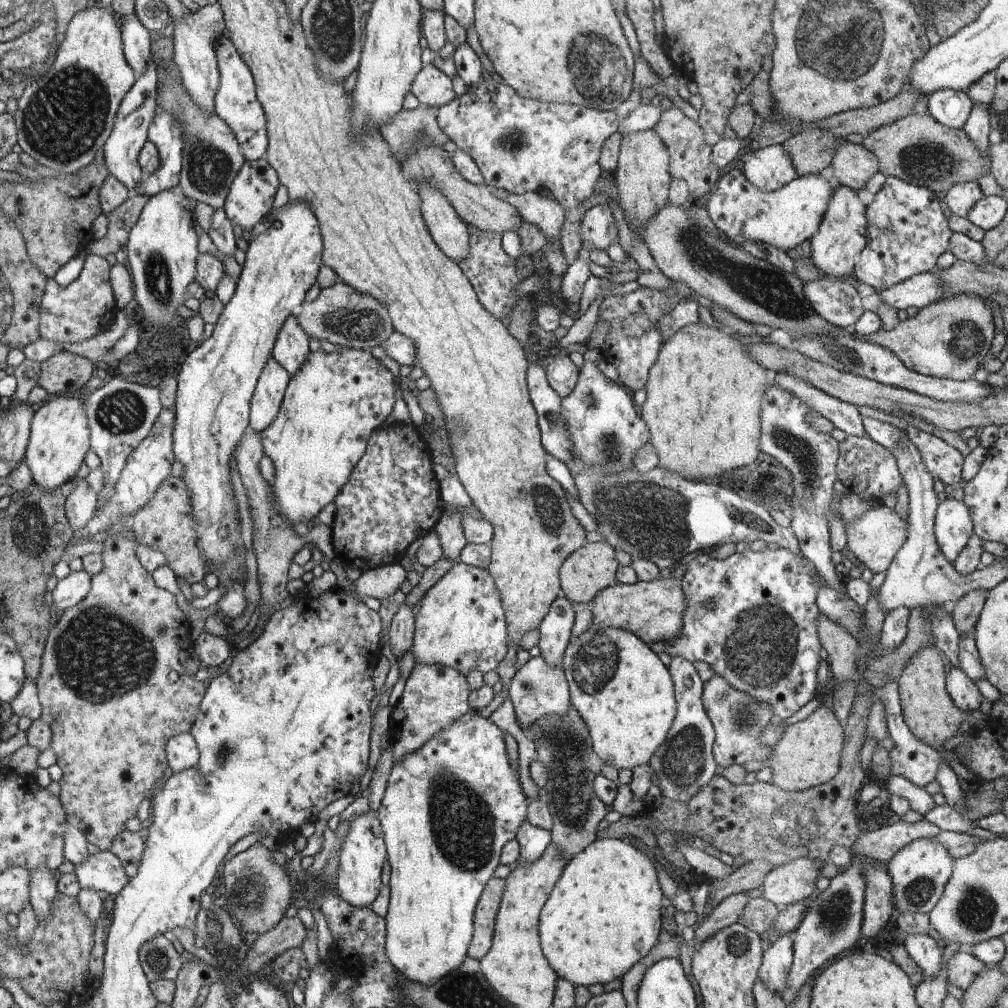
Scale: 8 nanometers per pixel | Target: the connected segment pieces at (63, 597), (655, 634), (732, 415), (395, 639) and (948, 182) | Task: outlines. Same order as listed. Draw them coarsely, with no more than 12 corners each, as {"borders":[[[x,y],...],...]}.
{"borders":[[[72,571],[52,591],[58,613],[76,606],[91,589],[91,574]],[[679,581],[616,583],[591,601],[592,630],[649,643],[683,630]],[[701,320],[663,342],[642,418],[659,466],[758,458],[771,383]],[[407,603],[389,628],[389,646],[399,660],[415,644],[415,618]],[[928,112],[863,136],[879,172],[939,196],[991,173]]]}

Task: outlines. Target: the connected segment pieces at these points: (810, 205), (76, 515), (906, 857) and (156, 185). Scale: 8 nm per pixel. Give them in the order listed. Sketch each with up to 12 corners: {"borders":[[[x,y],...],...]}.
{"borders":[[[739,169],[706,208],[734,245],[787,253],[818,232],[832,190],[818,173],[768,192]],[[85,478],[65,502],[74,531],[92,520],[97,494]],[[920,838],[888,862],[895,915],[930,914],[953,871],[944,844]],[[157,106],[150,140],[160,166],[136,194],[152,196],[179,184],[183,125]]]}

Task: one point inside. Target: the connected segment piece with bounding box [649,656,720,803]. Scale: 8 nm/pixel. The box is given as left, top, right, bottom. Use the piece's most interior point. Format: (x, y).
(684, 764)

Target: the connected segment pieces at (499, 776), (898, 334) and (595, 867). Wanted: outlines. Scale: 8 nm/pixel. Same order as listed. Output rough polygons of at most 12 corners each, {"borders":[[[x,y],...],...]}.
{"borders":[[[491,718],[394,761],[387,956],[460,968],[529,799]],[[970,292],[856,338],[910,370],[972,379],[989,357],[992,309]],[[620,839],[569,860],[539,919],[574,985],[622,979],[660,941],[658,870]]]}

